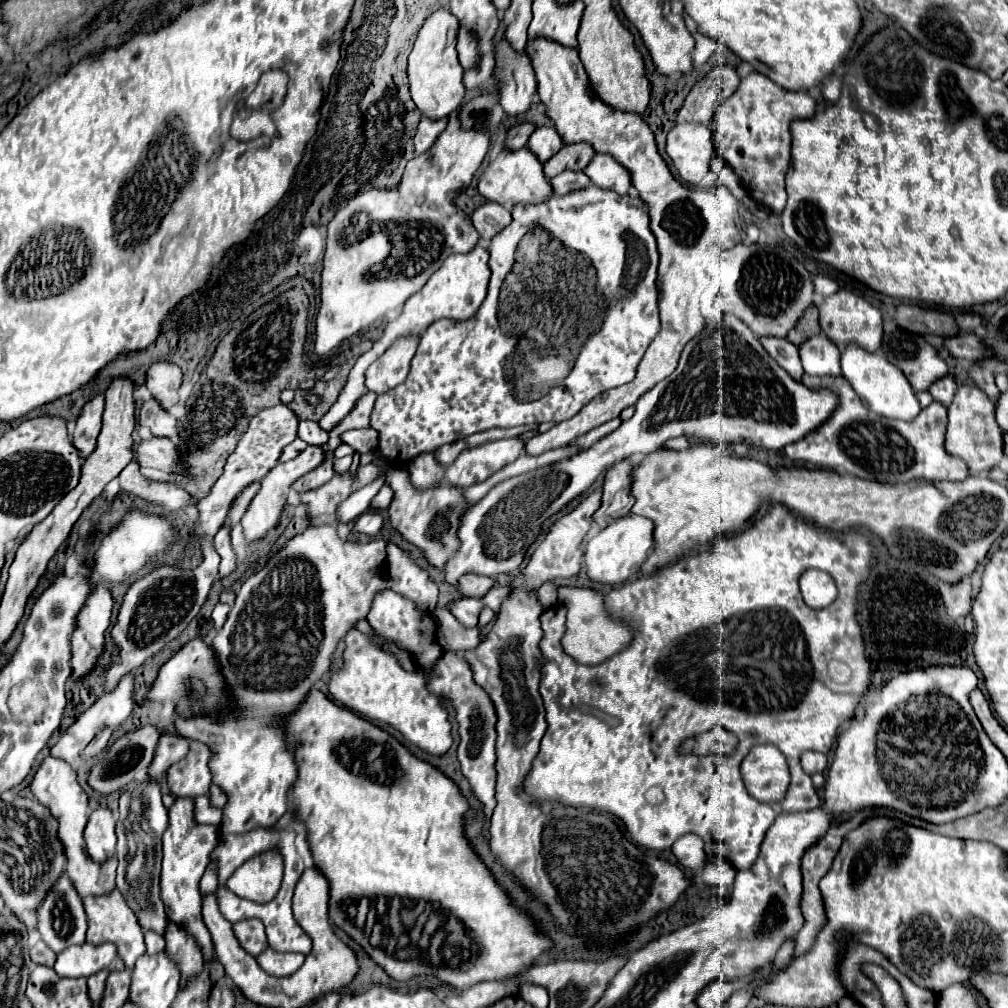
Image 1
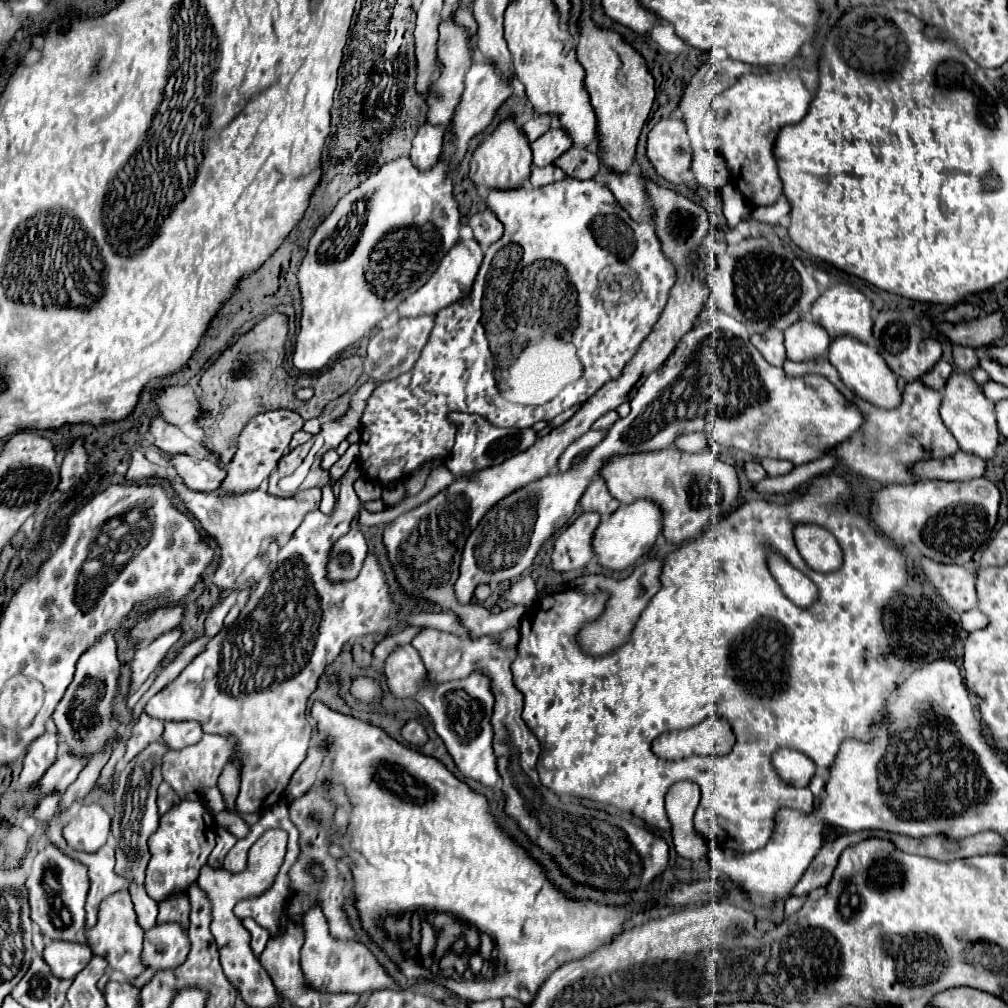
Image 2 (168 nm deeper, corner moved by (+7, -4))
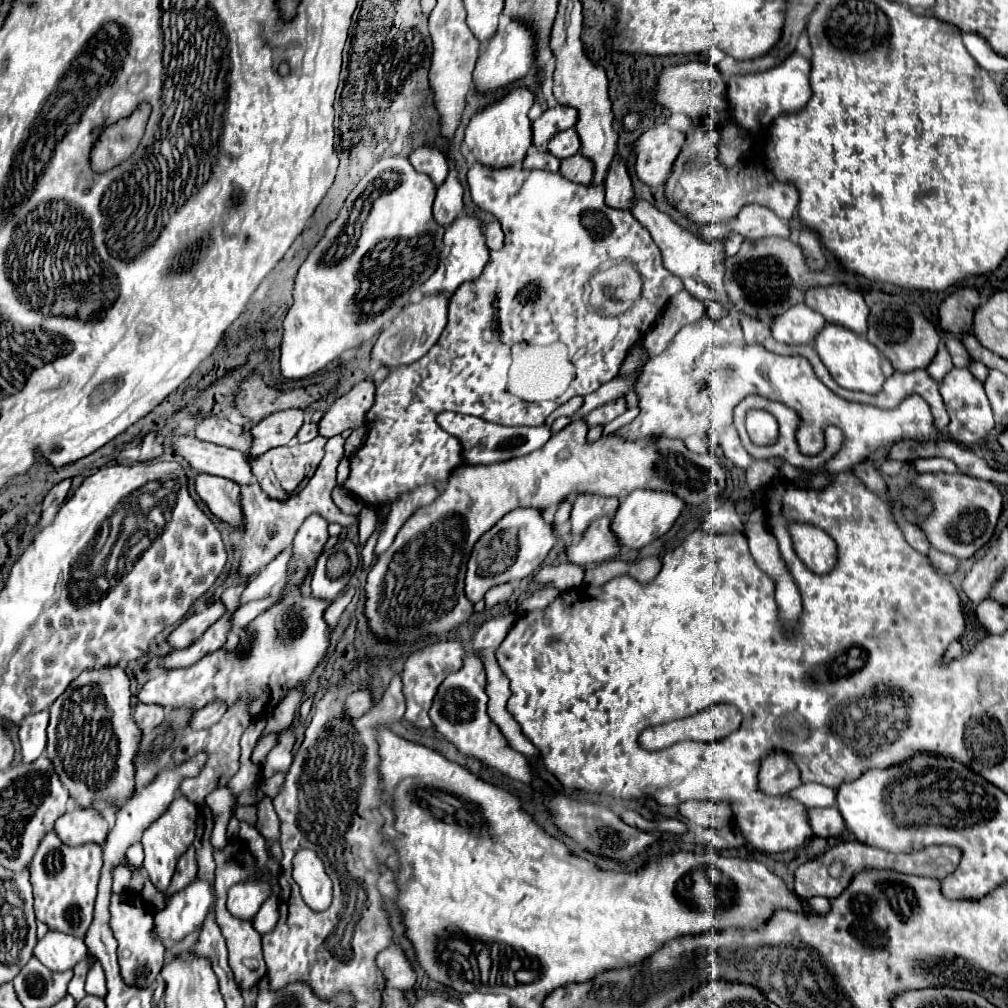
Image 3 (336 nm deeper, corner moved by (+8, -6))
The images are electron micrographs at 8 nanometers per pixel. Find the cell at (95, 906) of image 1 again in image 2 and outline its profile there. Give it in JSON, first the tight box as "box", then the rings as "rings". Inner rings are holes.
{"box":[86,890,146,982],"rings":[[[120,890],[112,896],[108,896],[100,904],[98,924],[94,928],[90,928],[86,932],[86,936],[88,936],[92,952],[106,958],[108,960],[108,971],[118,975],[118,977],[111,977],[111,979],[119,982],[131,981],[146,970],[146,966],[142,964],[142,936],[144,936],[144,930],[140,928],[140,924],[136,920],[134,904],[130,900],[128,890]]]}

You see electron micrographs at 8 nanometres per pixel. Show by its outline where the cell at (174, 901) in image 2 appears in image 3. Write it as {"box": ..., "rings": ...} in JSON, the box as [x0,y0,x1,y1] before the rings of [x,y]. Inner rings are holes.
{"box":[163,848,197,900],"rings":[[[189,848],[187,854],[183,854],[183,858],[177,862],[177,872],[175,872],[175,876],[173,876],[173,880],[171,880],[171,886],[169,886],[167,892],[163,894],[165,900],[167,900],[171,894],[175,894],[175,892],[187,888],[187,886],[195,880],[195,876],[197,876],[195,848]]]}

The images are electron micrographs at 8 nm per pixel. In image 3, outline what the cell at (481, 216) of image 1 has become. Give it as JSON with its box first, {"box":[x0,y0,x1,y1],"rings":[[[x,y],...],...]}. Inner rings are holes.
{"box":[485,220,503,250],"rings":[[[491,220],[485,226],[485,238],[487,238],[487,246],[491,250],[499,250],[503,246],[503,230],[501,230],[501,224],[497,220]]]}

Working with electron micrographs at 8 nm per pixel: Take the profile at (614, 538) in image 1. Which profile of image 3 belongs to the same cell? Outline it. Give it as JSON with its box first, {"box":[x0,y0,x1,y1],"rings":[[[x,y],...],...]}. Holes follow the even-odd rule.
{"box":[611,490,683,550],"rings":[[[635,490],[633,494],[629,494],[621,504],[619,510],[613,516],[611,522],[611,530],[619,542],[621,548],[629,548],[629,550],[641,550],[647,544],[651,544],[653,540],[661,538],[677,520],[677,516],[683,510],[683,500],[677,498],[671,492],[653,492],[653,490]]]}

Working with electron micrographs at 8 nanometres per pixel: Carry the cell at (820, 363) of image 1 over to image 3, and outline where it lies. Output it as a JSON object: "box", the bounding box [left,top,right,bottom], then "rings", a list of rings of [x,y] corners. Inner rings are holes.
{"box":[771,304,825,346],"rings":[[[799,304],[791,306],[791,310],[773,320],[771,334],[777,342],[801,346],[811,344],[823,326],[825,320],[821,314],[815,314],[815,310],[807,308],[805,304]]]}

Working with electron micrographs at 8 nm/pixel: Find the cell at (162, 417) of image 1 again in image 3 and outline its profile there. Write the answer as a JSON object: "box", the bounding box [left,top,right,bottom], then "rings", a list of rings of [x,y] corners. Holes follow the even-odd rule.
{"box":[173,434,253,484],"rings":[[[191,434],[173,438],[173,452],[185,458],[197,472],[229,478],[237,484],[249,484],[253,474],[245,462],[245,454],[235,448],[223,448],[219,444],[203,442]]]}

